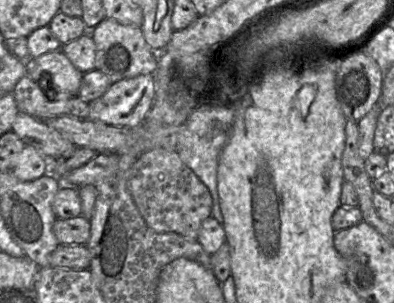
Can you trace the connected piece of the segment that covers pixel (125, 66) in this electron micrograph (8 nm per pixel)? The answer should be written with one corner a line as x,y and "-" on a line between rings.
105,17
89,31
89,34
96,46
96,70
104,73
111,83
142,74
155,73
158,65
158,53
154,52
146,43
141,27
123,25

